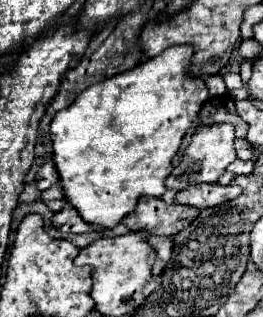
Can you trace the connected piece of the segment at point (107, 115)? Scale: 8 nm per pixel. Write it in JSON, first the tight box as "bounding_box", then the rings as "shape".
{"bounding_box":[49,46,209,228],"shape":[[[171,46],[127,72],[85,88],[69,108],[55,114],[49,128],[55,144],[55,166],[65,198],[73,208],[77,208],[83,220],[101,228],[113,228],[123,220],[123,216],[133,212],[139,196],[163,196],[167,190],[165,178],[173,170],[171,160],[177,154],[185,132],[199,122],[203,102],[209,100],[205,80],[189,74],[191,58],[193,46]]]}

